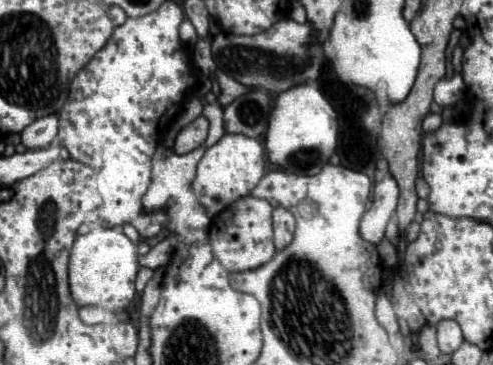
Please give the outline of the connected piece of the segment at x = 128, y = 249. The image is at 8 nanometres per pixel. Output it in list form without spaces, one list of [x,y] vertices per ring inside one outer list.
[[[95,229],[87,235],[77,235],[69,257],[71,297],[79,307],[123,307],[135,297],[137,277],[137,247],[119,229]]]

